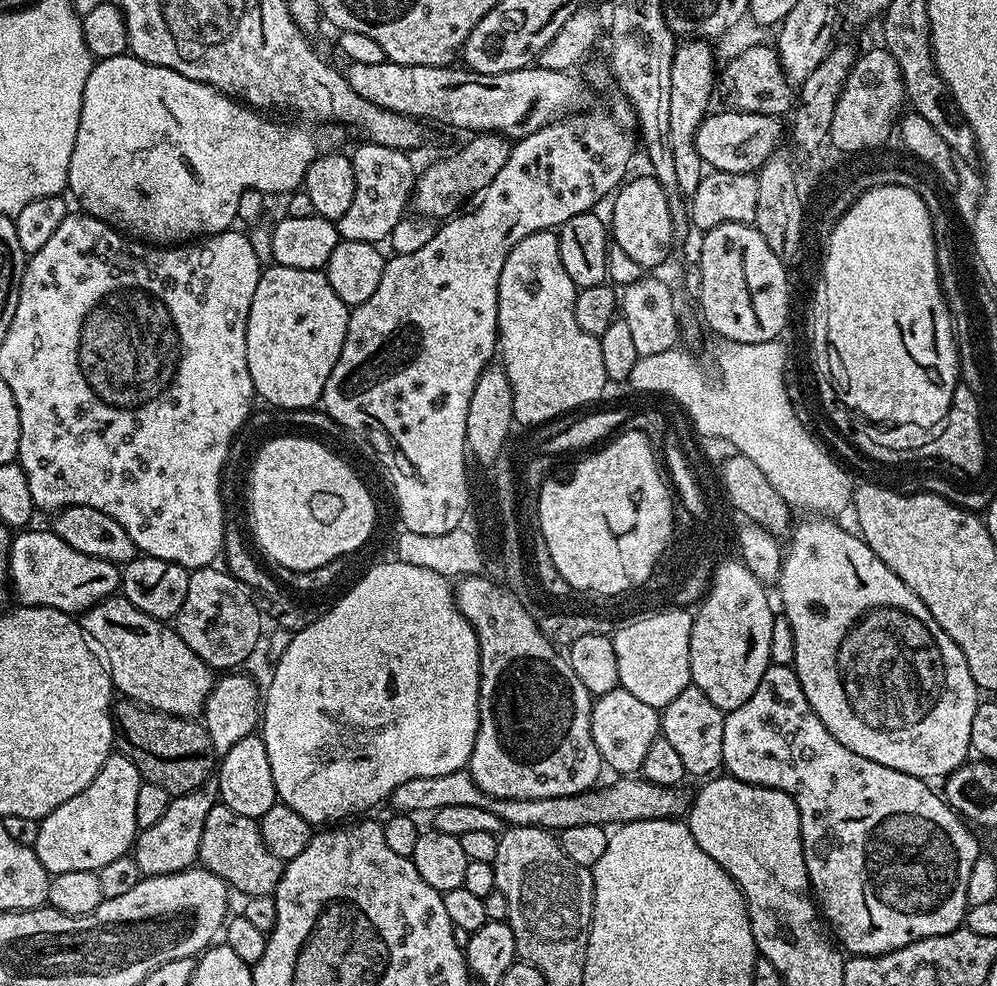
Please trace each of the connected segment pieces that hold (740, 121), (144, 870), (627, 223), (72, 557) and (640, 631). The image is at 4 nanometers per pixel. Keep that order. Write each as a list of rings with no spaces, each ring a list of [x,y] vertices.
[[[716,112],[705,116],[696,131],[696,149],[709,169],[730,174],[756,174],[778,152],[780,139],[785,139],[786,128],[779,116],[753,112]]]
[[[212,782],[192,792],[171,797],[166,814],[162,814],[154,826],[139,829],[134,845],[134,859],[141,877],[174,874],[193,867],[200,858],[202,825],[206,822],[206,814],[210,814],[217,802],[218,788]]]
[[[651,174],[634,176],[620,185],[611,201],[610,236],[615,247],[634,258],[641,270],[648,270],[667,262],[668,255],[672,252],[672,244],[674,245],[674,228],[671,226],[666,191]]]
[[[51,530],[32,531],[17,531],[8,546],[10,588],[23,607],[83,614],[109,596],[117,595],[121,574],[117,565],[102,558],[90,558],[90,554],[81,554],[74,550],[74,546],[66,546],[66,542]]]
[[[673,607],[650,611],[640,622],[628,624],[612,636],[614,654],[618,654],[619,687],[657,710],[674,702],[692,684],[690,634],[694,616],[687,607]]]

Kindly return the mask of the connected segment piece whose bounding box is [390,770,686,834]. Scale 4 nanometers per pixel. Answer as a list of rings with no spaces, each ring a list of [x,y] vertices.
[[[461,770],[454,774],[438,774],[434,778],[410,778],[410,782],[402,782],[402,786],[392,791],[390,804],[400,814],[434,814],[442,806],[482,806],[498,814],[506,826],[534,826],[553,834],[570,830],[570,826],[619,826],[643,820],[670,820],[685,815],[686,796],[684,800],[679,787],[658,786],[643,778],[616,778],[613,784],[606,784],[580,792],[577,796],[562,798],[493,798],[476,785],[471,772]]]

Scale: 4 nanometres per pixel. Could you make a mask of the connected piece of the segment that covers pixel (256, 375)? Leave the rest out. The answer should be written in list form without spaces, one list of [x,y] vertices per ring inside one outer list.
[[[278,263],[268,267],[258,278],[246,326],[252,386],[255,395],[272,408],[315,408],[323,401],[326,378],[342,354],[350,308],[334,294],[323,271],[294,270],[294,266]]]

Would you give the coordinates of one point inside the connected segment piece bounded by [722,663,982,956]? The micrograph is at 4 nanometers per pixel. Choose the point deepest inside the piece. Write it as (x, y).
(888, 859)

